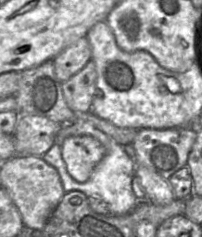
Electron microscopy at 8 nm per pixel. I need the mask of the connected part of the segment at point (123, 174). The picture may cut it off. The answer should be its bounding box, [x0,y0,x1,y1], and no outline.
[43,120,138,215]

